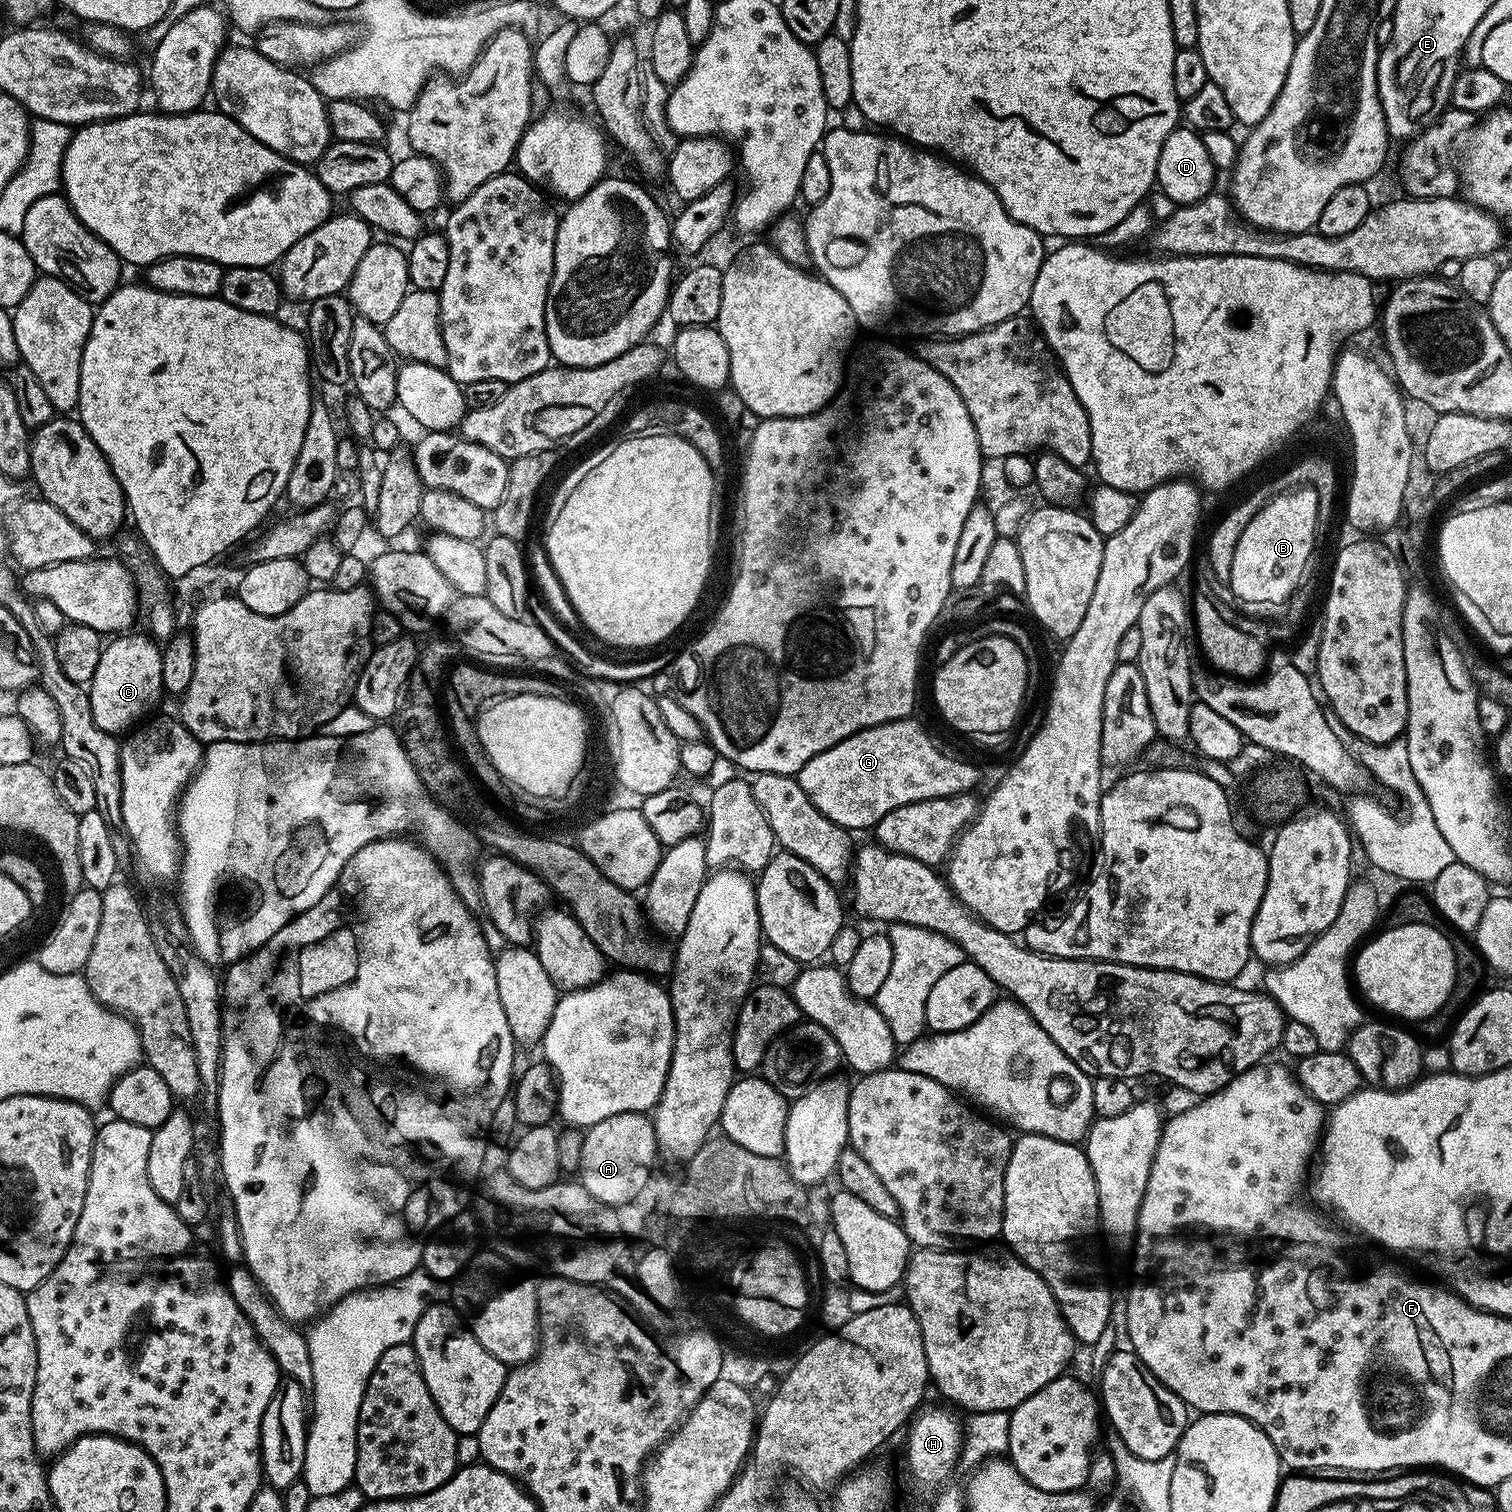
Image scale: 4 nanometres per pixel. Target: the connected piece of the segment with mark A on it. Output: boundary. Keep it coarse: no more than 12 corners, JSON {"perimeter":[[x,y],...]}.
{"perimeter":[[652,1116],[584,1132],[578,1180],[598,1202],[637,1197],[658,1149]]}

